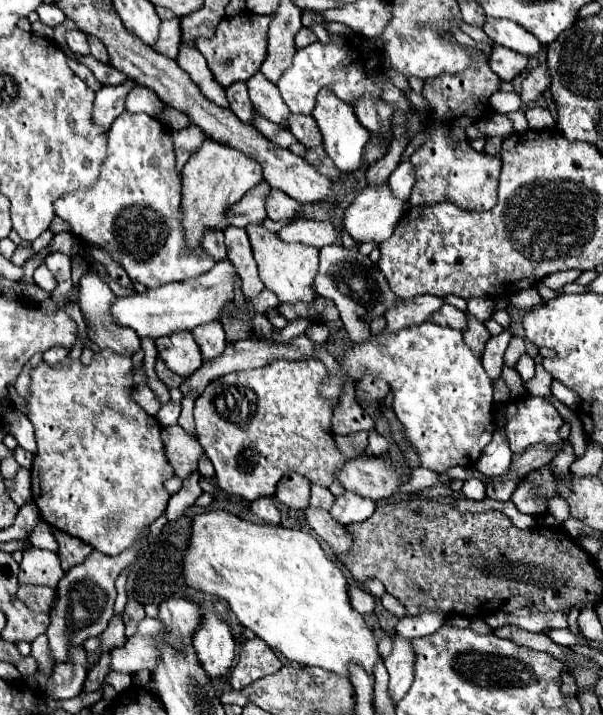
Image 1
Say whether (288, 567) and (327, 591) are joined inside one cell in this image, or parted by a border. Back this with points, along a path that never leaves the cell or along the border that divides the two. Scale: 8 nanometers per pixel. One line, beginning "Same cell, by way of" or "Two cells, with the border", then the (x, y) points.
Same cell, by way of (303, 588)

